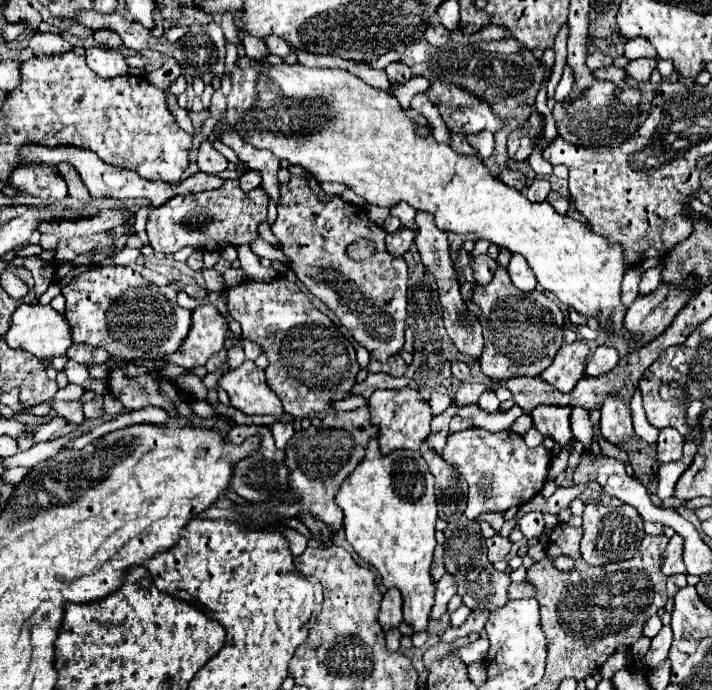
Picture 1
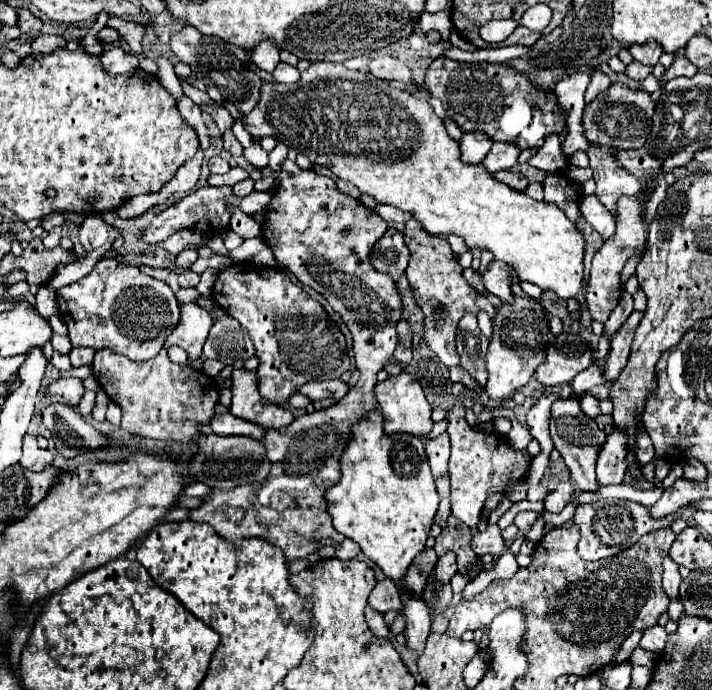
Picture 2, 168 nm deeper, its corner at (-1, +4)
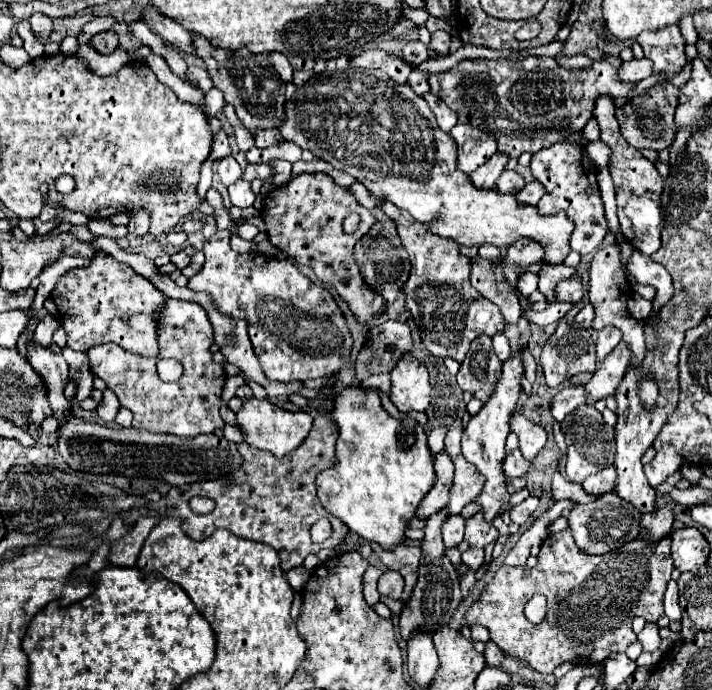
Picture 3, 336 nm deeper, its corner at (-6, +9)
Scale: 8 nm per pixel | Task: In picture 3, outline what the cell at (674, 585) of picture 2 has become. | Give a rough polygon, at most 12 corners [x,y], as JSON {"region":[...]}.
{"region":[[669,581],[665,615],[681,619],[677,581]]}

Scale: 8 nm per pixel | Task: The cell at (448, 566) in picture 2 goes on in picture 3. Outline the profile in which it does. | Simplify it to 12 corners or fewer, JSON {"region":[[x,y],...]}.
{"region":[[449,515],[443,529],[445,547],[463,541],[465,517]]}

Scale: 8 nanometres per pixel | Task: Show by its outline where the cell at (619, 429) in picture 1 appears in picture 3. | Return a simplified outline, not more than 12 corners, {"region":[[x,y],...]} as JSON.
{"region":[[607,467],[583,481],[589,495],[615,489],[615,467]]}

